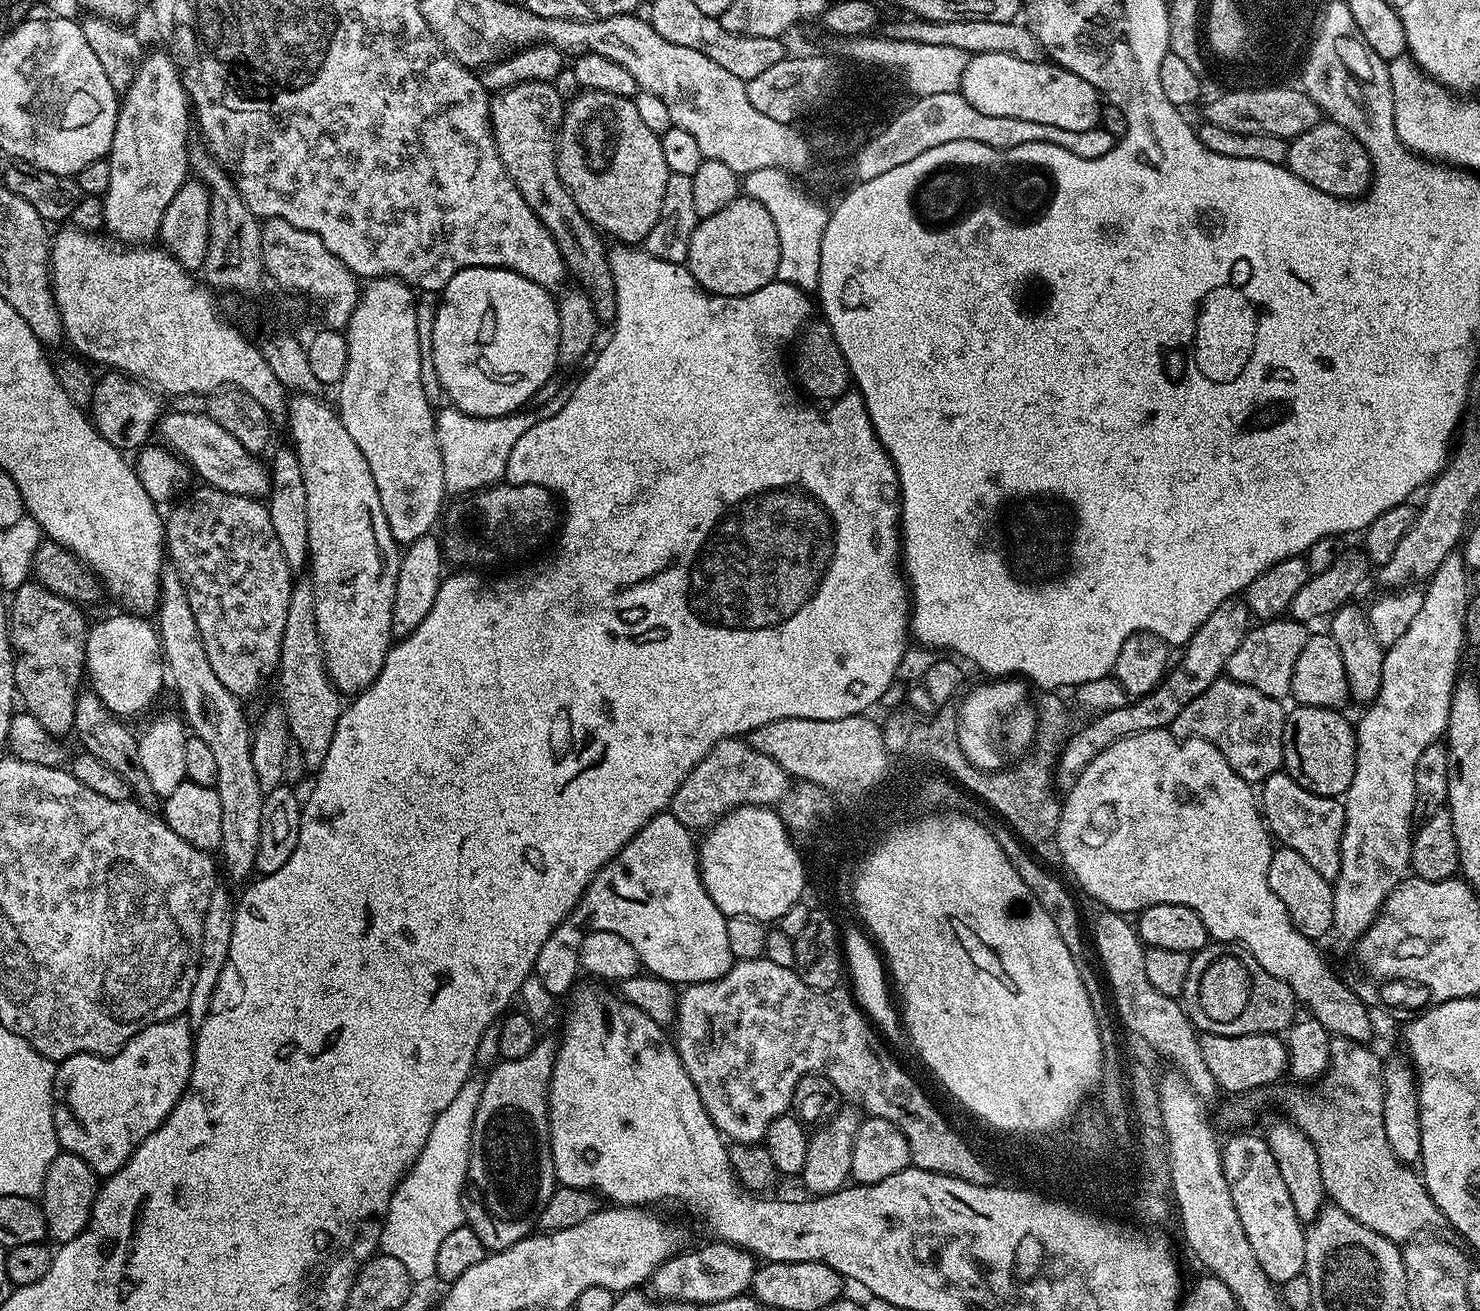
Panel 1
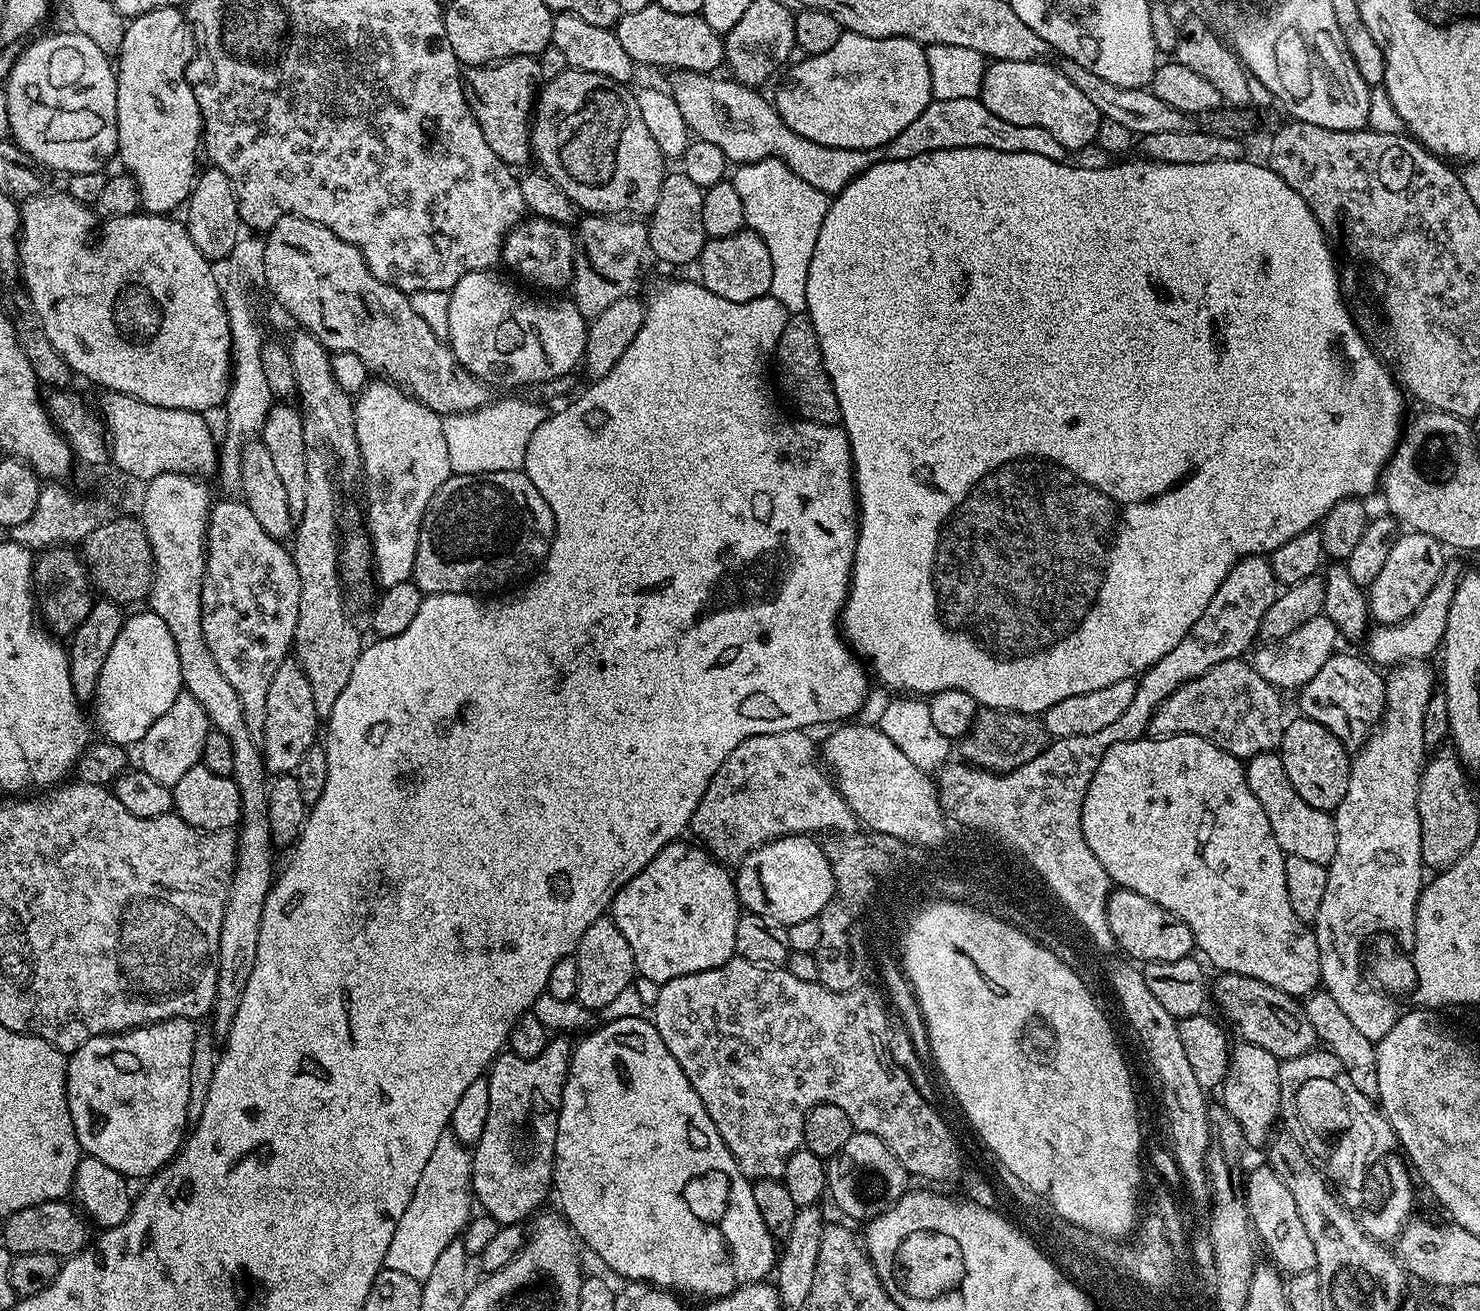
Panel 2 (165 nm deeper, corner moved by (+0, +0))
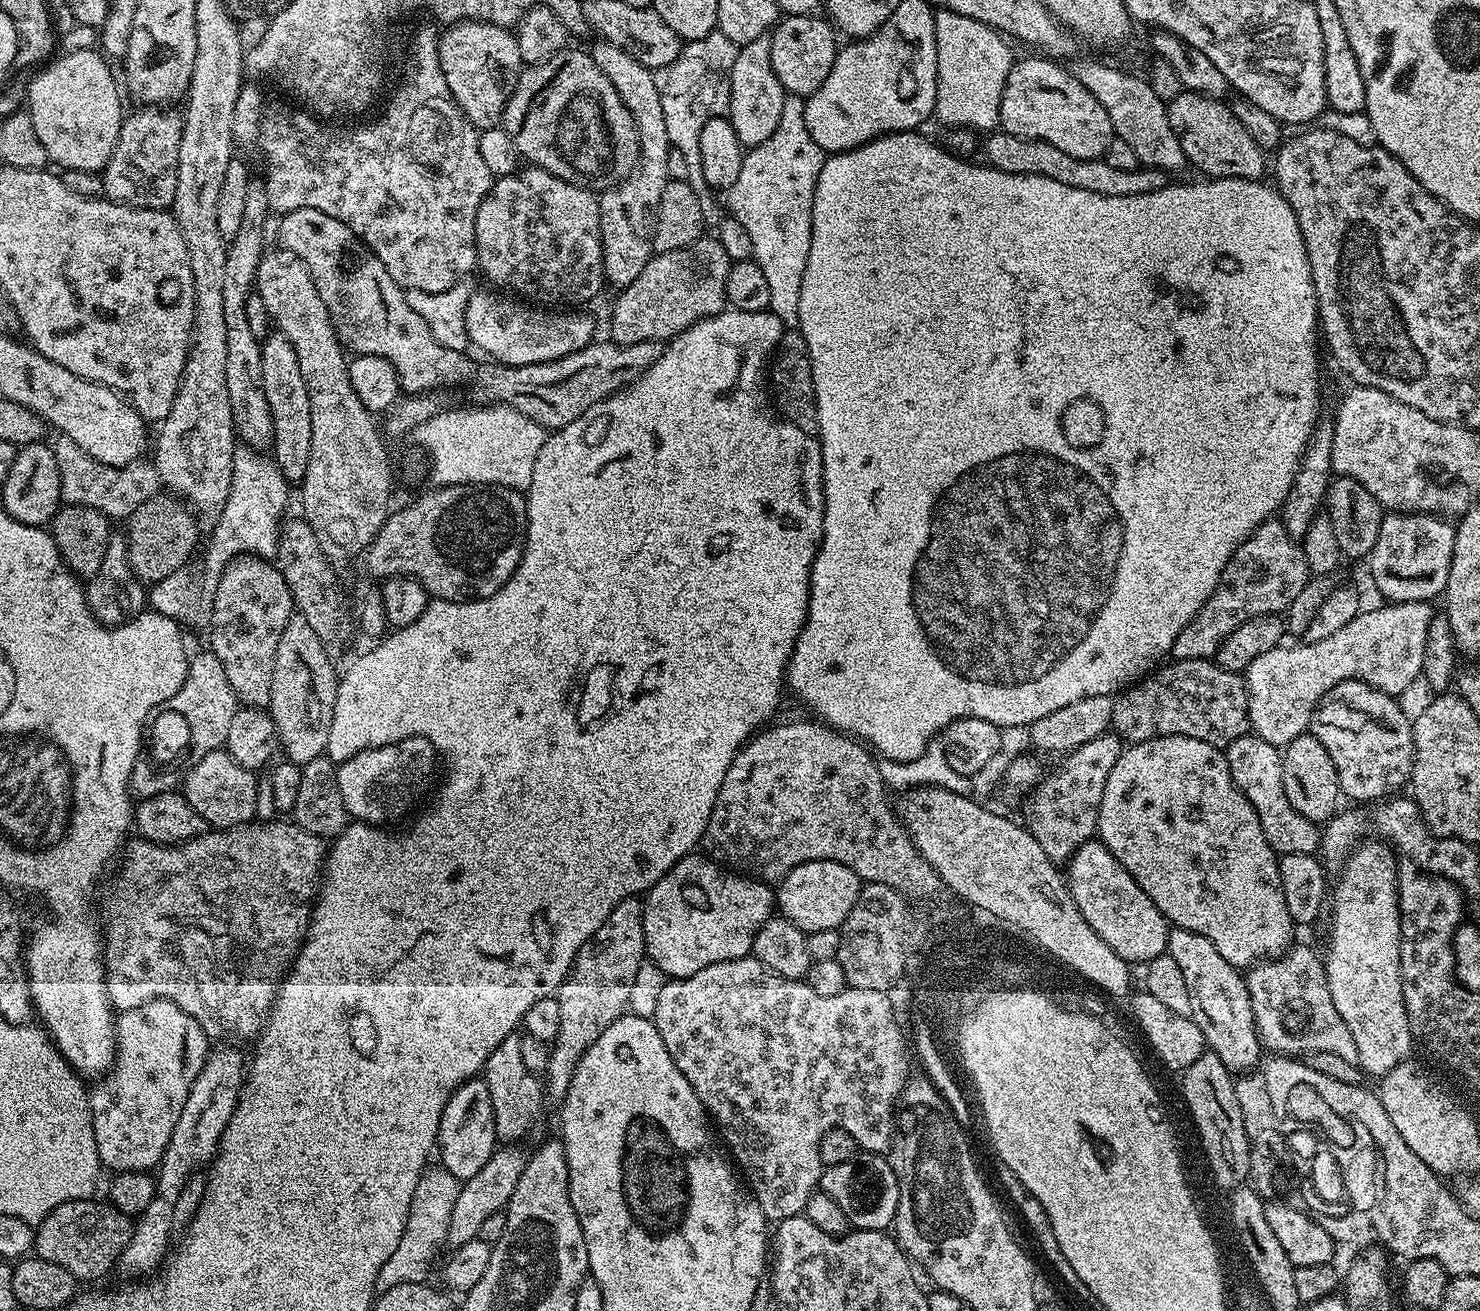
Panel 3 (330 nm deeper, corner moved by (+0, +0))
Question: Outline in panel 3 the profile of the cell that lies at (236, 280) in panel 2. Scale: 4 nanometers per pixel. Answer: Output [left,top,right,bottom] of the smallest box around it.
[147,446,289,626]

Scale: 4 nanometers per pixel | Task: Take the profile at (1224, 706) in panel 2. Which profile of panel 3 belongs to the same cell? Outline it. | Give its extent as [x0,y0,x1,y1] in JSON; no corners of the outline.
[1111,659,1250,750]

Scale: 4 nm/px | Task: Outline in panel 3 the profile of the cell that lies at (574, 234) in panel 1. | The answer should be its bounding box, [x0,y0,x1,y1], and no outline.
[438,20,522,129]

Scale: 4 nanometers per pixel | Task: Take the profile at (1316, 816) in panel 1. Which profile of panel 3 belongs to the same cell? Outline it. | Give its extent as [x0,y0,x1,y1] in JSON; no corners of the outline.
[1223,734,1321,856]

